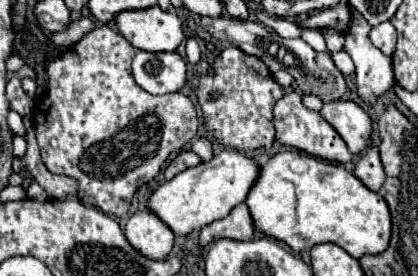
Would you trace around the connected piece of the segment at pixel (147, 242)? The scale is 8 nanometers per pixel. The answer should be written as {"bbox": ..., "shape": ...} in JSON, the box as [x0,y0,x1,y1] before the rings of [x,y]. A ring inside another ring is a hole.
{"bbox":[124,210,174,260],"shape":[[[140,210],[130,216],[124,236],[142,256],[150,260],[164,260],[174,244],[172,230],[152,212]]]}

